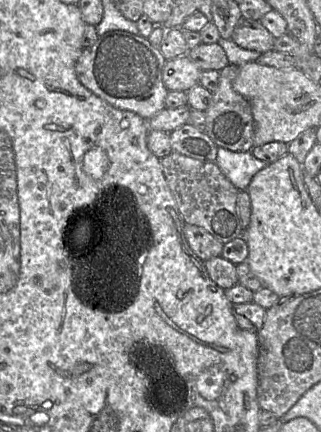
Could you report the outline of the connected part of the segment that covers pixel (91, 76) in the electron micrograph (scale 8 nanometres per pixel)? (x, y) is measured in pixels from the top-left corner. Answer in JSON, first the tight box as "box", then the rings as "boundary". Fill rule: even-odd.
{"box":[75,30,169,120],"boundary":[[[115,30],[98,35],[92,46],[83,49],[76,62],[75,71],[79,81],[92,93],[117,109],[132,111],[148,120],[165,108],[165,99],[169,92],[162,80],[165,62],[160,50],[147,38],[128,31]]]}

